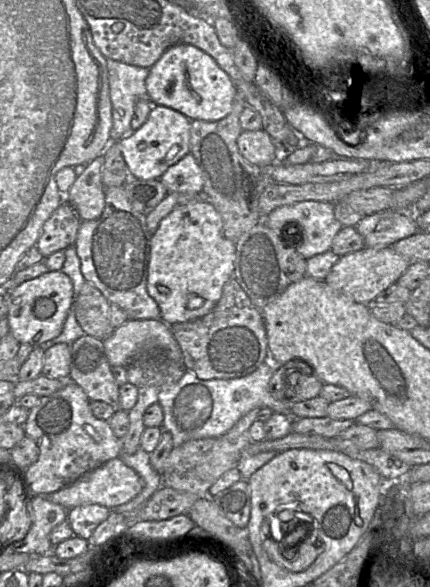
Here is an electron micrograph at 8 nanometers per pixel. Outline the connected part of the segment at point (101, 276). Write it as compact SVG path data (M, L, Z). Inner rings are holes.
M124 185L105 188L105 207L101 216L98 219L82 221L77 234L75 248L85 280L100 290L110 304L118 305L129 320L161 318L158 304L147 291L151 237L146 225L146 216L132 206Z

